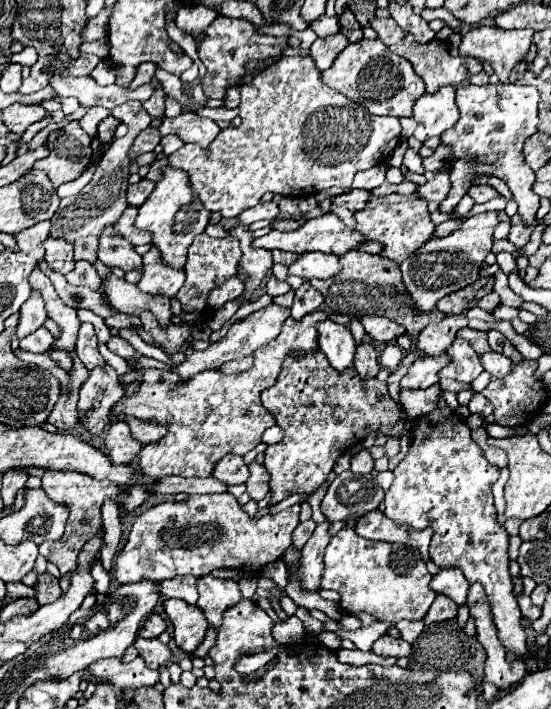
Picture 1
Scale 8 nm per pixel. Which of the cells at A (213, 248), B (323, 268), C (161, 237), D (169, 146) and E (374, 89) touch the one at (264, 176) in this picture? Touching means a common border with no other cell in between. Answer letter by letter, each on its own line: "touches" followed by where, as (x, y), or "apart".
A: apart
B: apart
C: touches (182, 170)
D: touches (176, 150)
E: touches (354, 100)

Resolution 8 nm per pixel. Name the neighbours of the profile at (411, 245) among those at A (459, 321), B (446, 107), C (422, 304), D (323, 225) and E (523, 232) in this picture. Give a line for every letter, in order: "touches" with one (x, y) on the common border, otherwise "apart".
A: apart
B: apart
C: touches (415, 250)
D: touches (362, 232)
E: apart

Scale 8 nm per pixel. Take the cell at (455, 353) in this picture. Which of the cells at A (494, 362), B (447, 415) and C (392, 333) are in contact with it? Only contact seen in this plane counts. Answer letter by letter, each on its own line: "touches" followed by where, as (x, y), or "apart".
A: touches (481, 362)
B: apart
C: apart

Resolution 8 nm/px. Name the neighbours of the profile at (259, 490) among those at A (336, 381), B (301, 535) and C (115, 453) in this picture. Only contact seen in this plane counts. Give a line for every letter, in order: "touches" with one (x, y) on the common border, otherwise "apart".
A: touches (269, 476)
B: apart
C: apart

